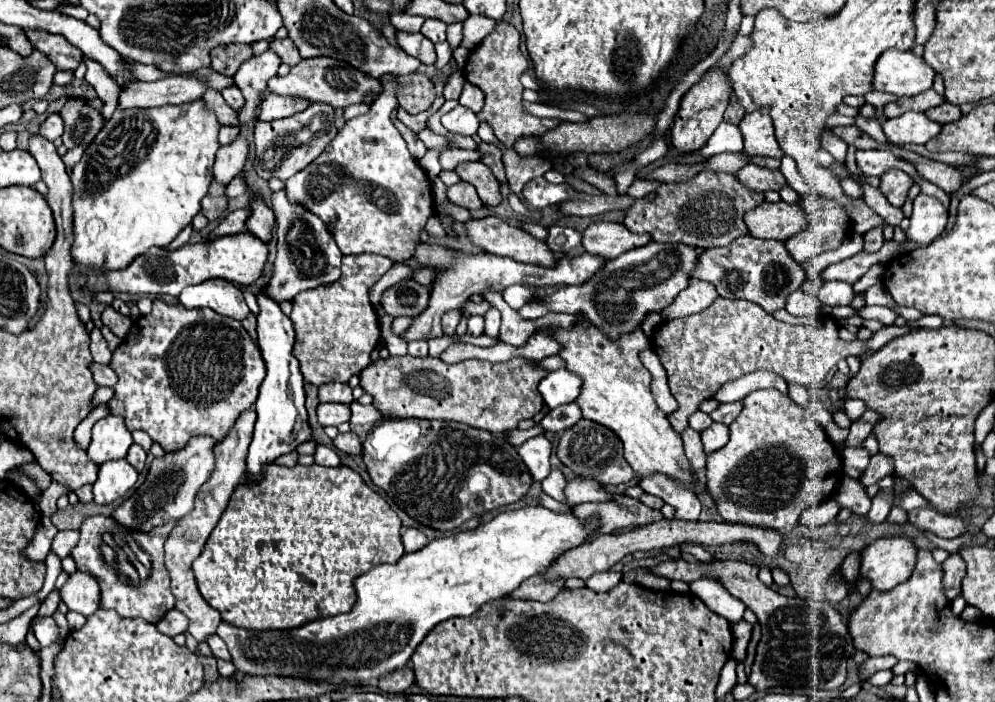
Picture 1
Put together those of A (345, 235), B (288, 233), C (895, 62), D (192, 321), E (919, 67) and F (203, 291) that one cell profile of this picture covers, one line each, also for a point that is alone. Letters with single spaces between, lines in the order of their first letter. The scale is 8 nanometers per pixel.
A
B
C E
D
F

